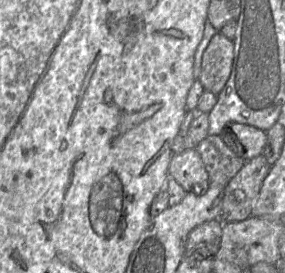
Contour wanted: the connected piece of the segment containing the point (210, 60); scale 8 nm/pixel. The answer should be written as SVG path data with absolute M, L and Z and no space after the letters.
M217 32L203 53L198 81L216 96L224 88L232 69L234 43Z

